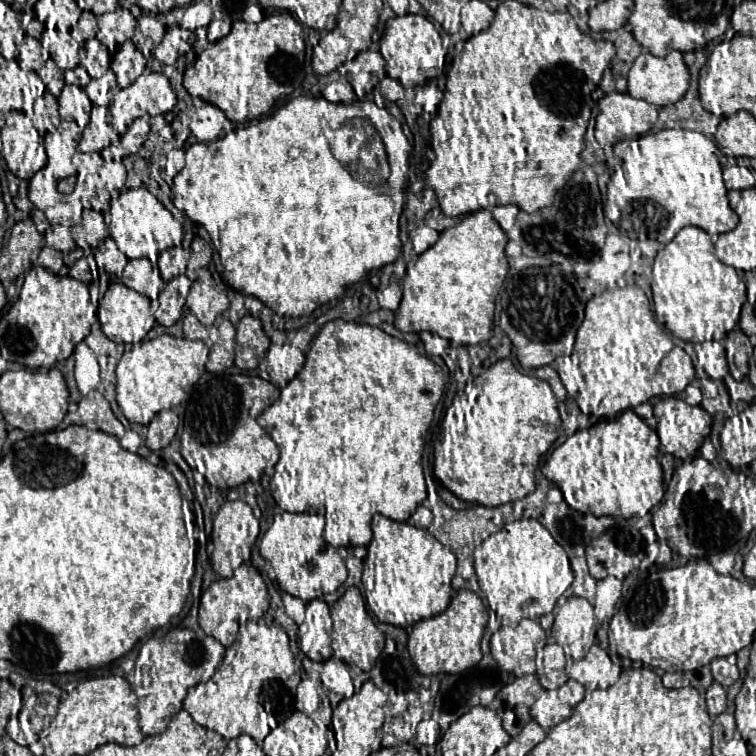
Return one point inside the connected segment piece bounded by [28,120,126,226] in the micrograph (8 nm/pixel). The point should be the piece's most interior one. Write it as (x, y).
(95, 179)

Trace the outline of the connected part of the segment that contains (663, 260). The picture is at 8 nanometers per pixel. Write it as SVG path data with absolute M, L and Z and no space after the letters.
M686 226L656 254L652 266L652 294L656 322L680 340L694 344L726 338L736 326L746 302L746 282L738 270L716 258L708 232Z

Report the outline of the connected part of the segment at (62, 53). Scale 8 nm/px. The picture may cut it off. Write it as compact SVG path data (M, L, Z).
M44 30L40 38L42 46L50 52L50 58L56 62L60 70L76 68L80 58L80 46L78 42L70 36L70 32L58 32L58 30Z

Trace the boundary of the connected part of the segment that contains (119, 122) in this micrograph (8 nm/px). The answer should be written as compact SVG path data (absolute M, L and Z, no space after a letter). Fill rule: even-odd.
M150 72L136 78L128 88L122 88L114 94L110 114L112 124L118 134L124 134L128 126L144 116L166 114L176 104L176 94L170 86L170 80L162 72Z

